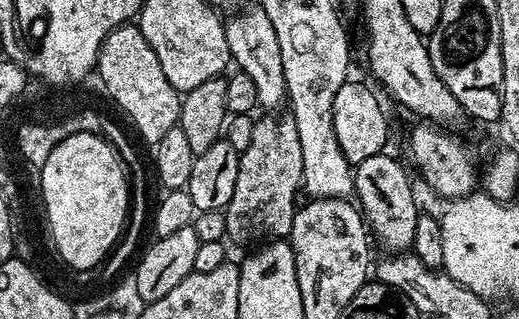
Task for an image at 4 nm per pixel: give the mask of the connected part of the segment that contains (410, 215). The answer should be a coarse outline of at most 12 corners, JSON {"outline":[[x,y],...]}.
{"outline":[[395,157],[356,165],[356,203],[372,235],[401,254],[419,209]]}

